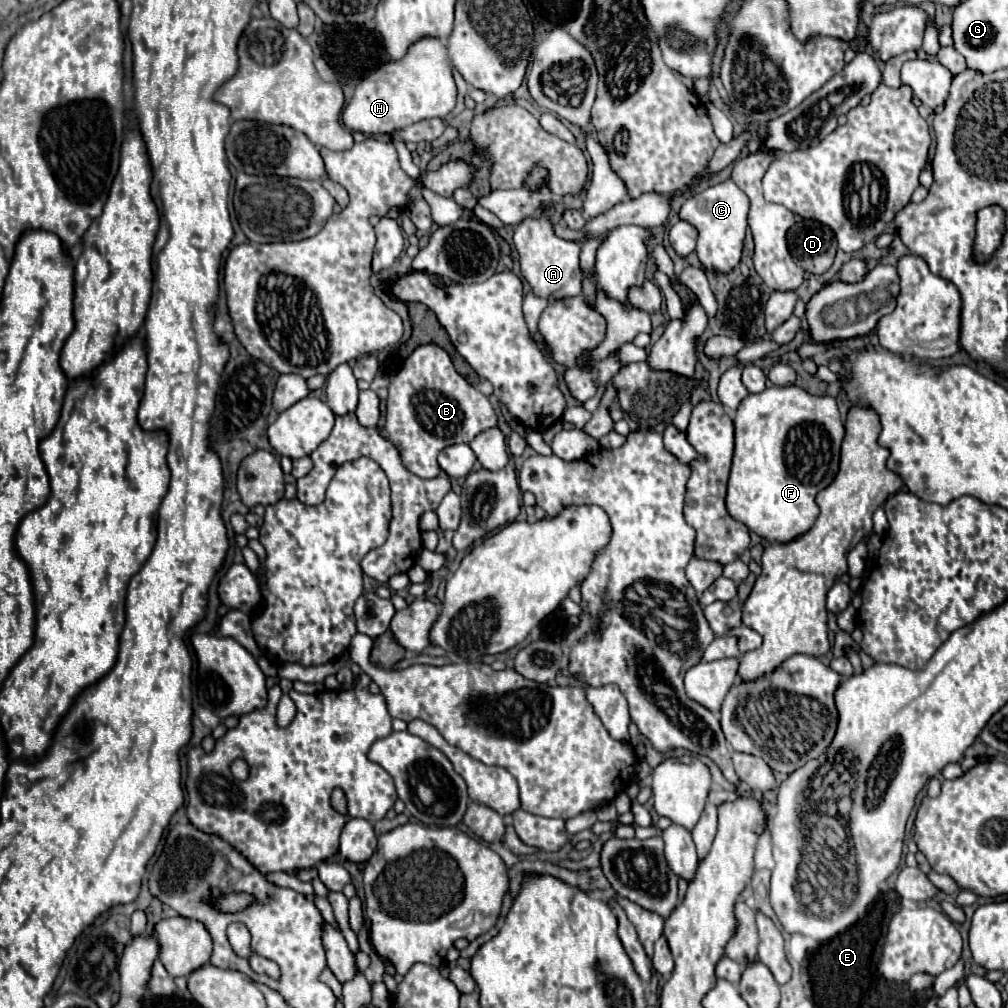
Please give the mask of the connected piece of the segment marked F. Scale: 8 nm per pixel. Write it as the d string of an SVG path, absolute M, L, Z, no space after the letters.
M772 386L760 394L748 394L734 416L736 448L728 480L728 514L746 524L768 542L792 542L812 528L818 518L816 494L824 490L838 474L840 444L844 424L834 398L818 398L798 386Z

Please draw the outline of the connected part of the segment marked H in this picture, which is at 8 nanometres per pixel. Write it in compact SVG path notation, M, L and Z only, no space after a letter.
M422 38L410 46L402 60L386 62L376 72L366 76L346 104L342 122L352 132L362 134L392 134L400 128L416 124L424 118L446 118L456 104L456 84L448 60L448 50L442 40Z

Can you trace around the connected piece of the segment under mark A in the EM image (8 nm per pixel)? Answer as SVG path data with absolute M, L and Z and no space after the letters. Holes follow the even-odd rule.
M544 214L526 218L518 224L514 232L514 244L520 254L520 272L522 278L528 282L530 290L546 300L562 300L562 298L572 298L580 296L582 292L582 270L580 270L580 246L576 242L562 240L554 236L552 224ZM534 260L534 262L528 262Z

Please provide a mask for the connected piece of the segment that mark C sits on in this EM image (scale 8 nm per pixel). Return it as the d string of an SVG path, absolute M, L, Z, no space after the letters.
M732 180L708 186L706 190L700 190L686 198L678 216L694 224L700 232L696 254L704 270L712 270L714 274L728 274L740 262L748 204L748 196Z

